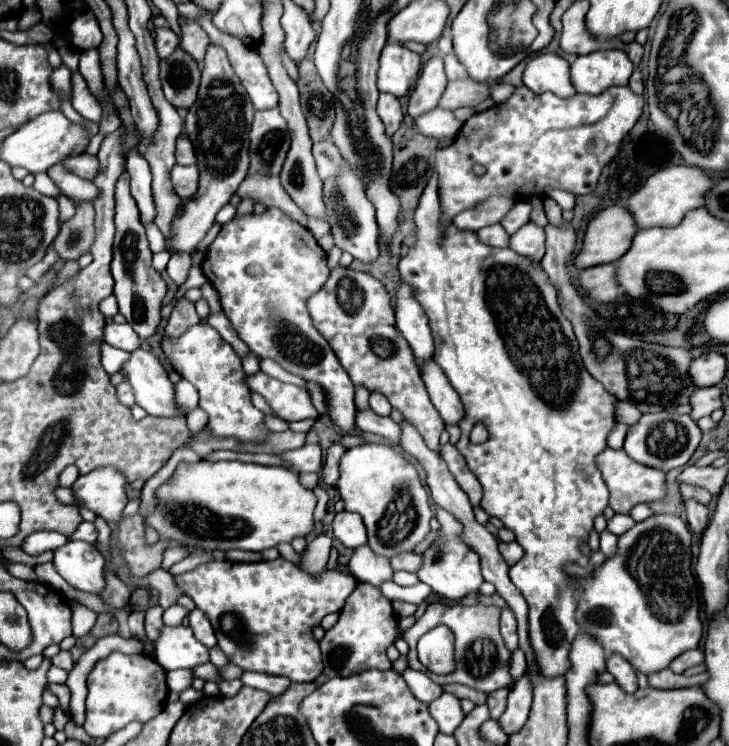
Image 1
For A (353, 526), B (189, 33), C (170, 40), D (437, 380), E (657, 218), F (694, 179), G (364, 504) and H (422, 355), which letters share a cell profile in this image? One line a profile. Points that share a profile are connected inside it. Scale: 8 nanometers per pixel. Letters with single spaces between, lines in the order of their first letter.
A
B
C
D
E F
G
H

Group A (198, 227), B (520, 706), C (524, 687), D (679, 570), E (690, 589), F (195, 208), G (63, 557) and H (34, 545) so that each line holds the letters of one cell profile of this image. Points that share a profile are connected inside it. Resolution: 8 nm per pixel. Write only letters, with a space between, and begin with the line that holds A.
A F
B C
D E
G
H

